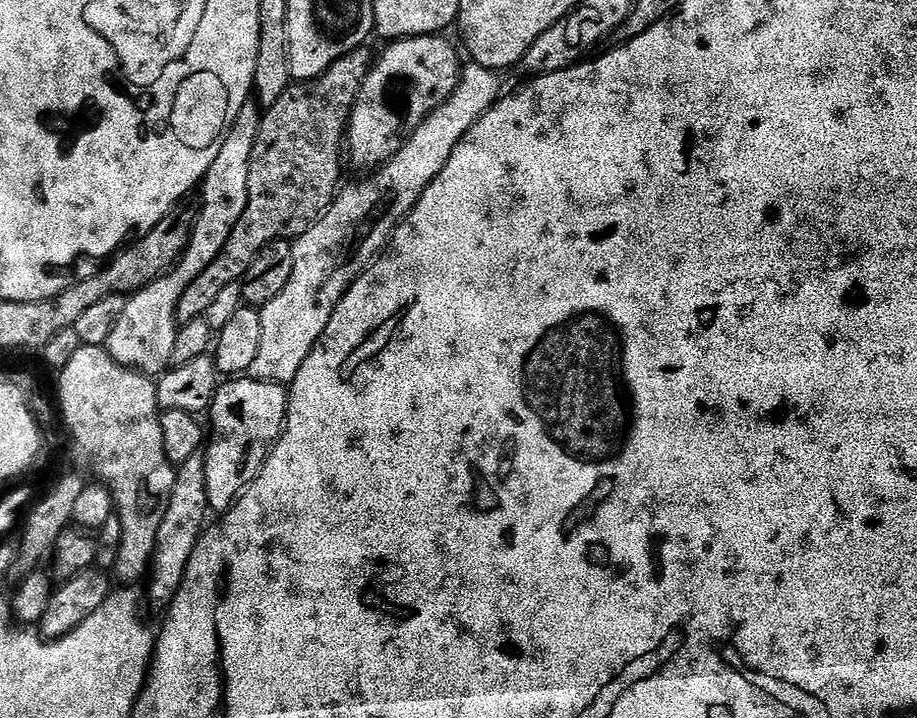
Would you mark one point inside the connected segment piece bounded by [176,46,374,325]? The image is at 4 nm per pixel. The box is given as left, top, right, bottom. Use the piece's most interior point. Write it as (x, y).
(294, 175)

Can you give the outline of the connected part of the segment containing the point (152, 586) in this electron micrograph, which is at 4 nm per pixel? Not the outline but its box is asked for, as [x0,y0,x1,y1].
[146,451,210,606]

